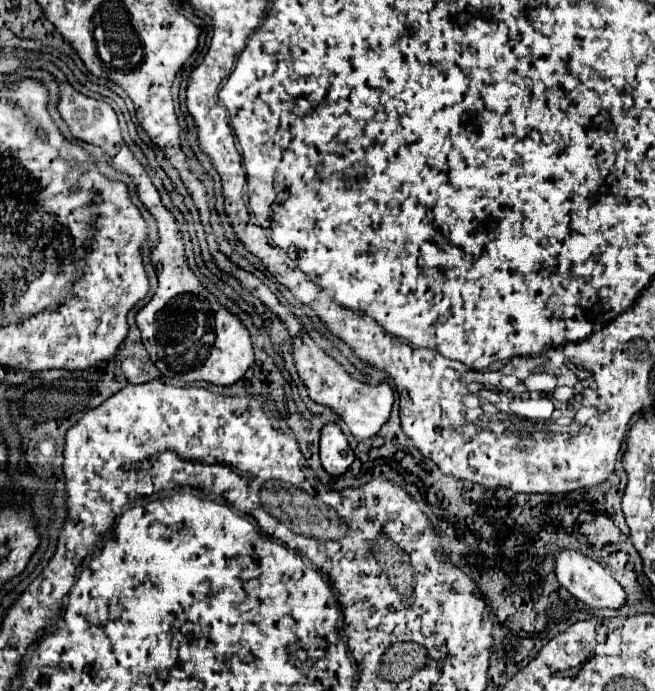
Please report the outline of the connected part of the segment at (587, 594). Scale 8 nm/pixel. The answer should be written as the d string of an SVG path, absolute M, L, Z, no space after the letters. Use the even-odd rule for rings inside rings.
M559 549L555 557L555 571L559 583L575 595L579 601L587 603L589 607L601 607L601 609L621 609L627 603L627 593L623 587L613 579L613 575L595 559L583 555L581 551L571 551L571 549Z

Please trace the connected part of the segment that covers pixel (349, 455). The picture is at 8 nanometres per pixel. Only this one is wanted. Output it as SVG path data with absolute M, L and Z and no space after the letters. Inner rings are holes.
M325 425L321 431L321 465L323 469L333 475L339 477L343 475L351 463L353 463L355 455L345 439L345 435L341 433L339 425Z

